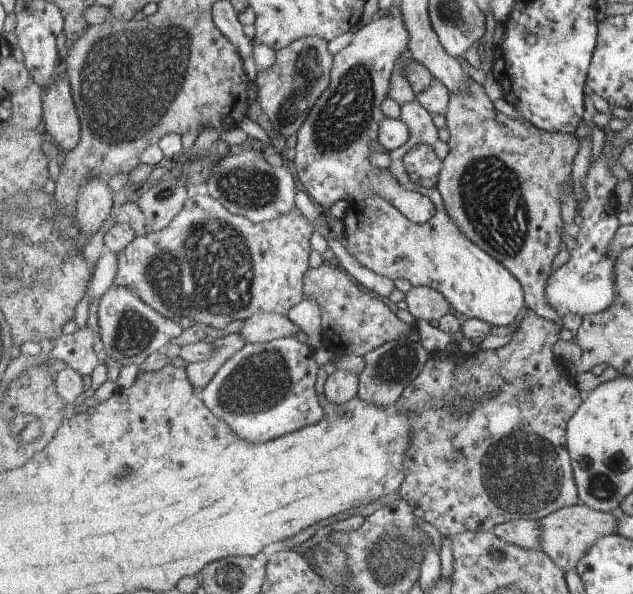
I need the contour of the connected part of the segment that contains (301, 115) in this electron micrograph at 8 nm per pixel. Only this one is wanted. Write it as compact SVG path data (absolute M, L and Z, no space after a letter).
M321 37L300 38L275 54L273 66L258 70L256 82L261 110L270 119L271 127L285 139L297 134L319 97L329 88L335 55L329 52L327 42Z

